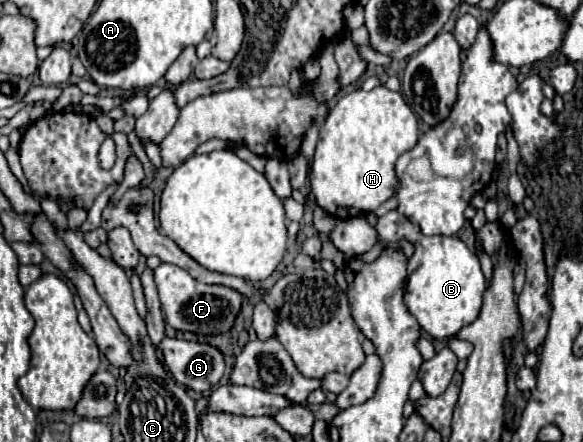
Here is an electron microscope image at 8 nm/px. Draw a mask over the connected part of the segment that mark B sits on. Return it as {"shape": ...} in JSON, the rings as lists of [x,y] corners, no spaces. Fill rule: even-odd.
{"shape":[[[389,211],[377,219],[377,233],[385,243],[395,243],[399,239],[409,239],[415,243],[417,251],[409,259],[405,305],[423,327],[423,331],[427,331],[427,335],[433,339],[455,337],[461,327],[473,323],[479,317],[487,283],[483,281],[483,271],[479,267],[477,255],[469,251],[461,239],[445,235],[425,237],[419,233],[417,225],[405,219],[399,211]]]}

